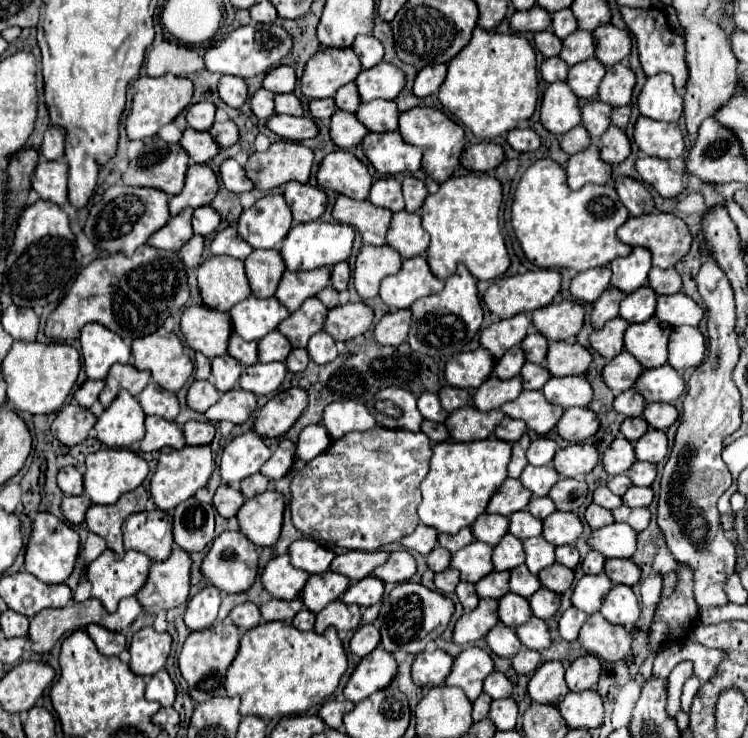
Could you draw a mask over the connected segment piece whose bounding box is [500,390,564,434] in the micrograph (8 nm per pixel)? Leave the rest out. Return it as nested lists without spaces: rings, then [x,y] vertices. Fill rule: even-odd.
[[[540,390],[536,392],[522,392],[520,398],[504,404],[500,408],[506,416],[524,420],[530,430],[536,434],[548,434],[562,416],[562,408],[550,404]]]

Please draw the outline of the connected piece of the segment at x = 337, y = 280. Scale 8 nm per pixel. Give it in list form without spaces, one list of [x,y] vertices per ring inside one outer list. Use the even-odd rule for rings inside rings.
[[[340,262],[340,264],[336,264],[332,268],[330,282],[332,282],[332,288],[336,288],[338,292],[348,288],[348,282],[350,282],[350,266],[348,266],[348,262]]]

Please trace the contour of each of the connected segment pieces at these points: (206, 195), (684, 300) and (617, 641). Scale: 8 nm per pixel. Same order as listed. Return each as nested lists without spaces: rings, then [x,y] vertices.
[[[192,164],[186,172],[186,186],[178,196],[172,196],[168,202],[170,214],[180,214],[186,206],[200,208],[208,206],[218,192],[216,174],[206,164]]]
[[[678,292],[674,296],[658,296],[654,316],[668,326],[698,326],[704,318],[704,310],[692,298]]]
[[[592,614],[588,616],[588,622],[584,622],[584,626],[580,628],[578,642],[588,654],[602,660],[618,662],[626,654],[630,654],[632,636],[624,626],[610,624],[600,614]]]

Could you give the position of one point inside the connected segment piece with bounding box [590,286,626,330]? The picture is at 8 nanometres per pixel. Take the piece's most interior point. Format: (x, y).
(606, 307)

